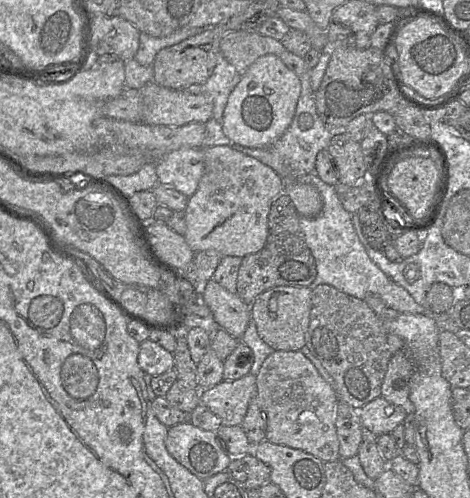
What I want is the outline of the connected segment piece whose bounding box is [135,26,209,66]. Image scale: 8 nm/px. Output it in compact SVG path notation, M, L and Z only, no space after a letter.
M185 26L175 30L165 37L153 37L141 32L139 36L139 48L135 55L135 60L143 66L152 66L157 53L167 47L178 44L185 39L197 35L209 27L189 27Z

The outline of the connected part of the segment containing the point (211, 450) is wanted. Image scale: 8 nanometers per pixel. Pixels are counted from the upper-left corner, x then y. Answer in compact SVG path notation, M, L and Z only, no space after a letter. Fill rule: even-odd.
M188 420L168 428L165 447L178 463L202 481L217 473L226 471L232 459L216 436L216 431L203 430L194 426Z

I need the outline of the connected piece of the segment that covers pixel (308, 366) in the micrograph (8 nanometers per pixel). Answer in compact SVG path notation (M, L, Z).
M275 350L256 375L256 398L266 419L267 441L301 449L321 461L340 459L336 432L338 396L301 351Z

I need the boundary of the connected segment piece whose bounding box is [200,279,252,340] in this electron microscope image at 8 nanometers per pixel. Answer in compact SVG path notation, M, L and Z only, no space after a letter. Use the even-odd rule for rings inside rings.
M213 279L200 289L202 302L210 309L219 328L240 340L251 318L250 305L245 304L237 293L231 293Z

